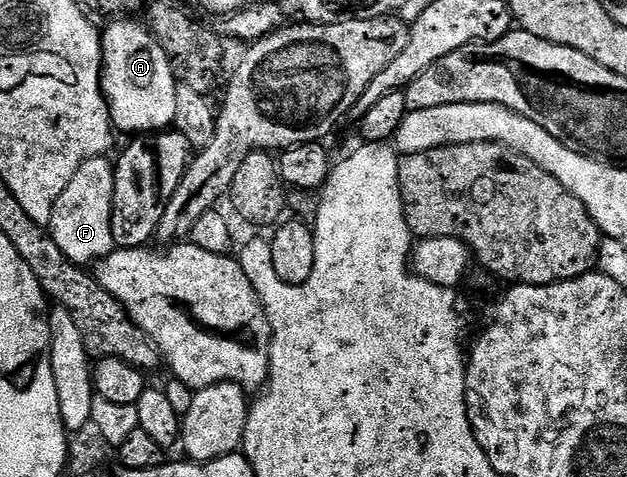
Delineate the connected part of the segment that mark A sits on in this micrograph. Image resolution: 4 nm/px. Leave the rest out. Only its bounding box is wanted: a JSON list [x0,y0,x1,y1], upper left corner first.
[101,21,180,133]

